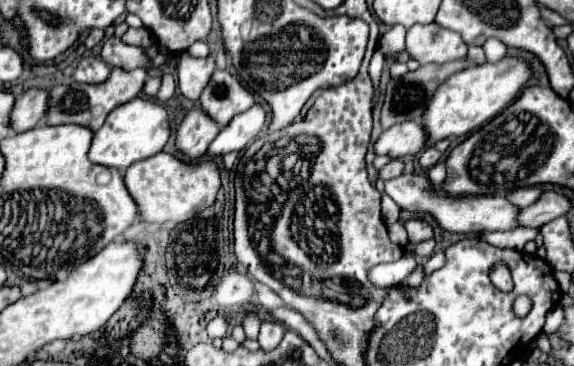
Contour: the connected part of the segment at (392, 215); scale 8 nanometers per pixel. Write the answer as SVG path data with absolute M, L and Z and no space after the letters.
M386 193L382 195L382 219L384 219L384 223L386 225L392 225L392 223L396 223L398 219L400 219L400 207L396 205L396 201L392 201Z

